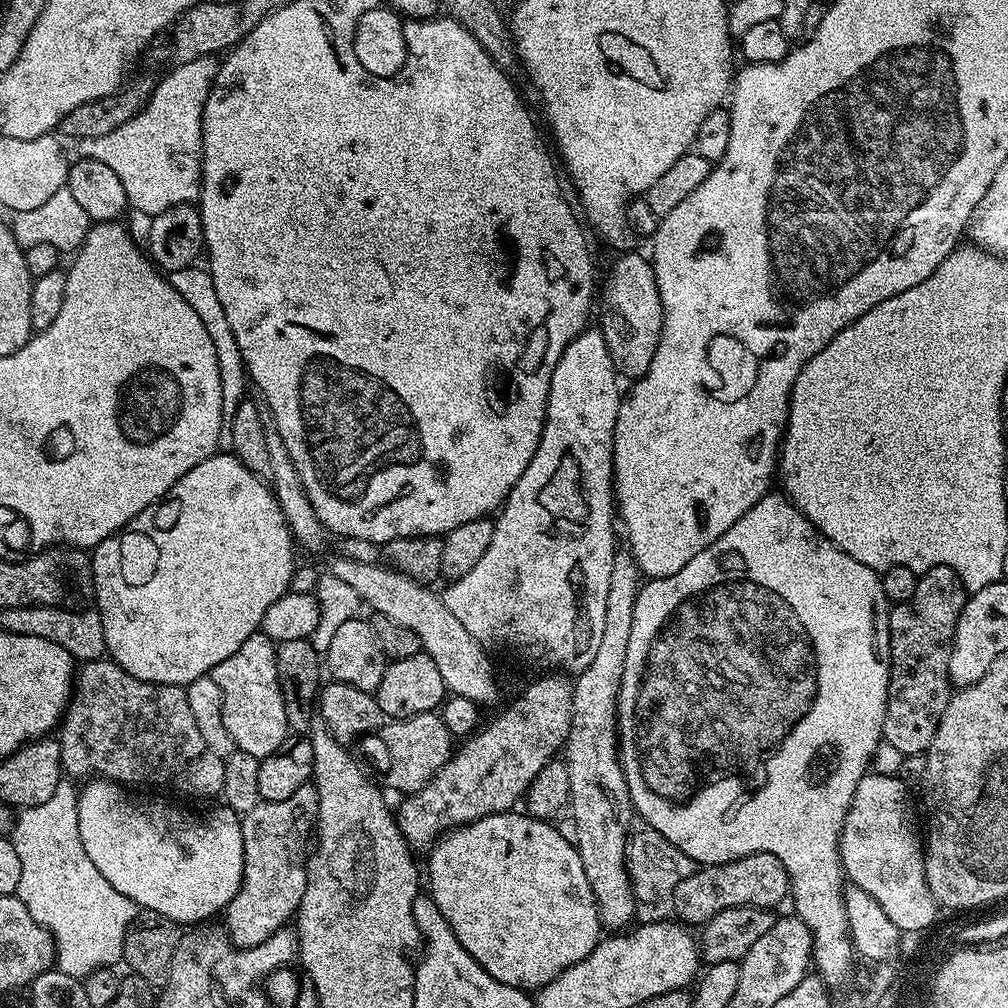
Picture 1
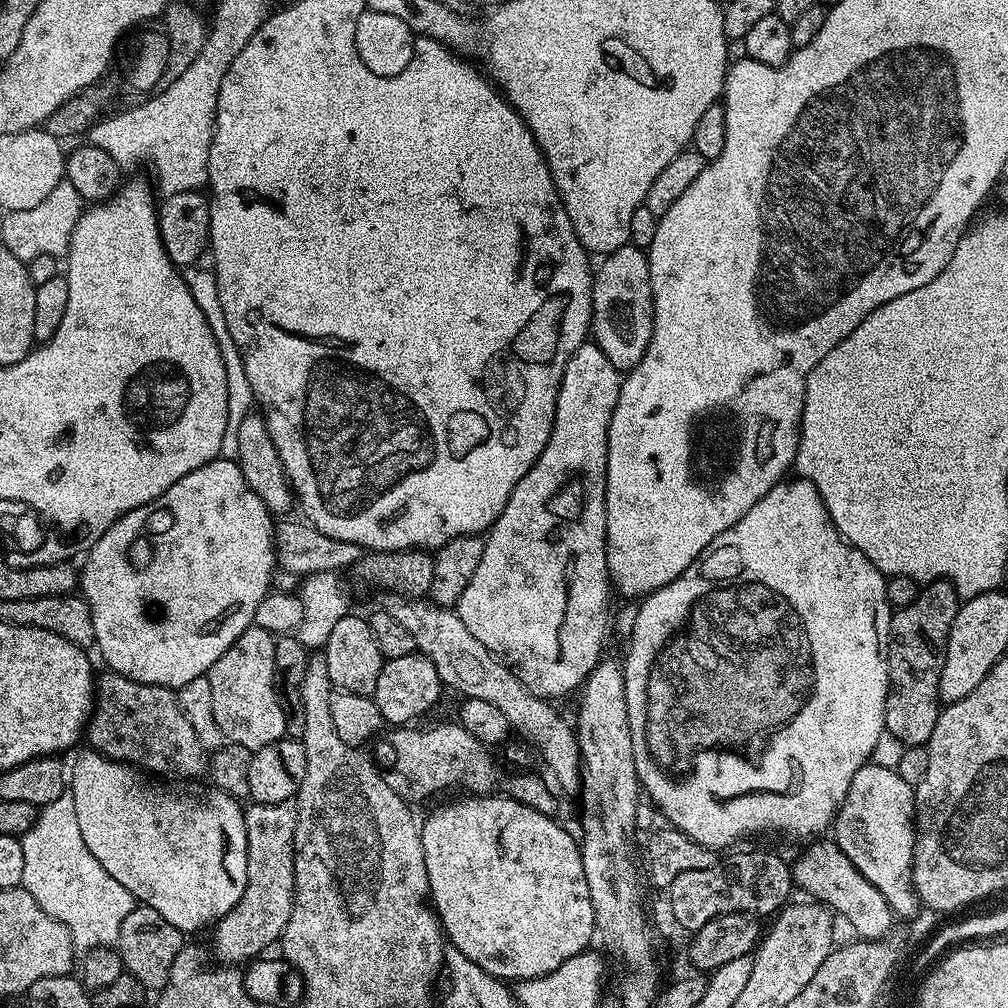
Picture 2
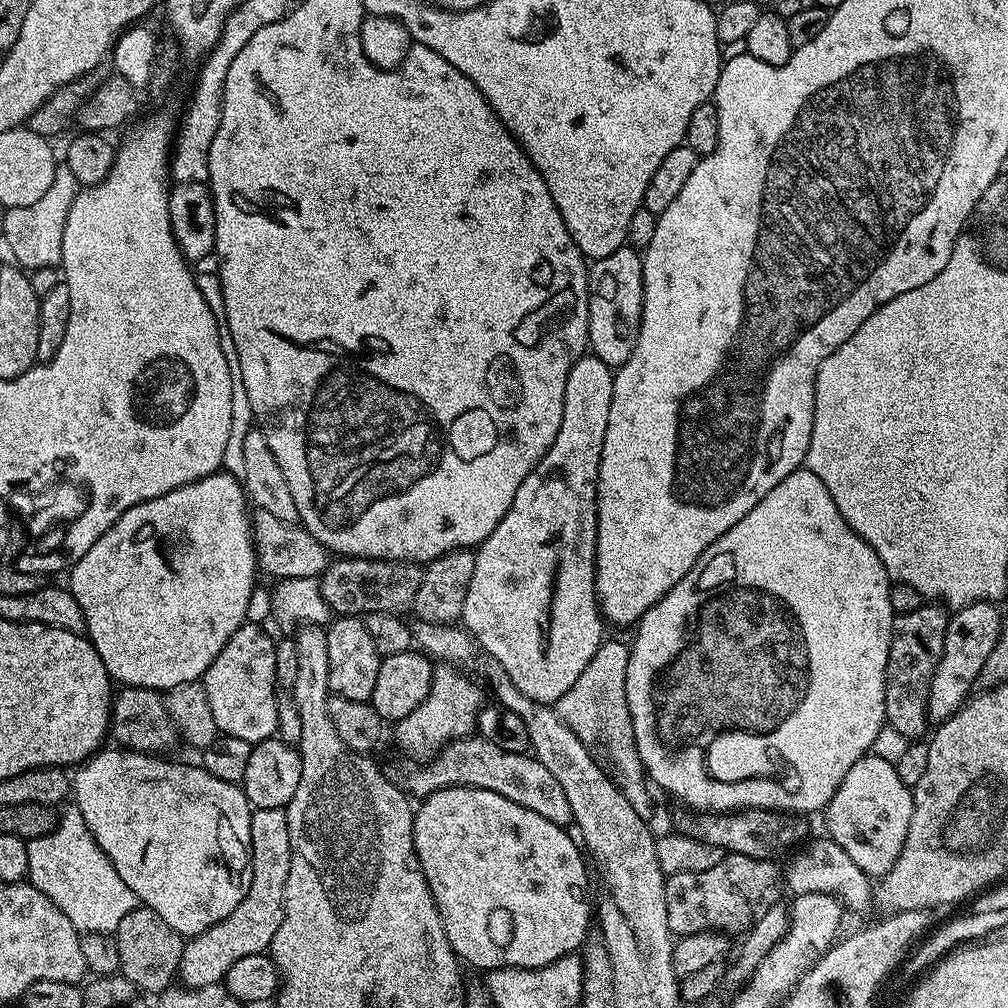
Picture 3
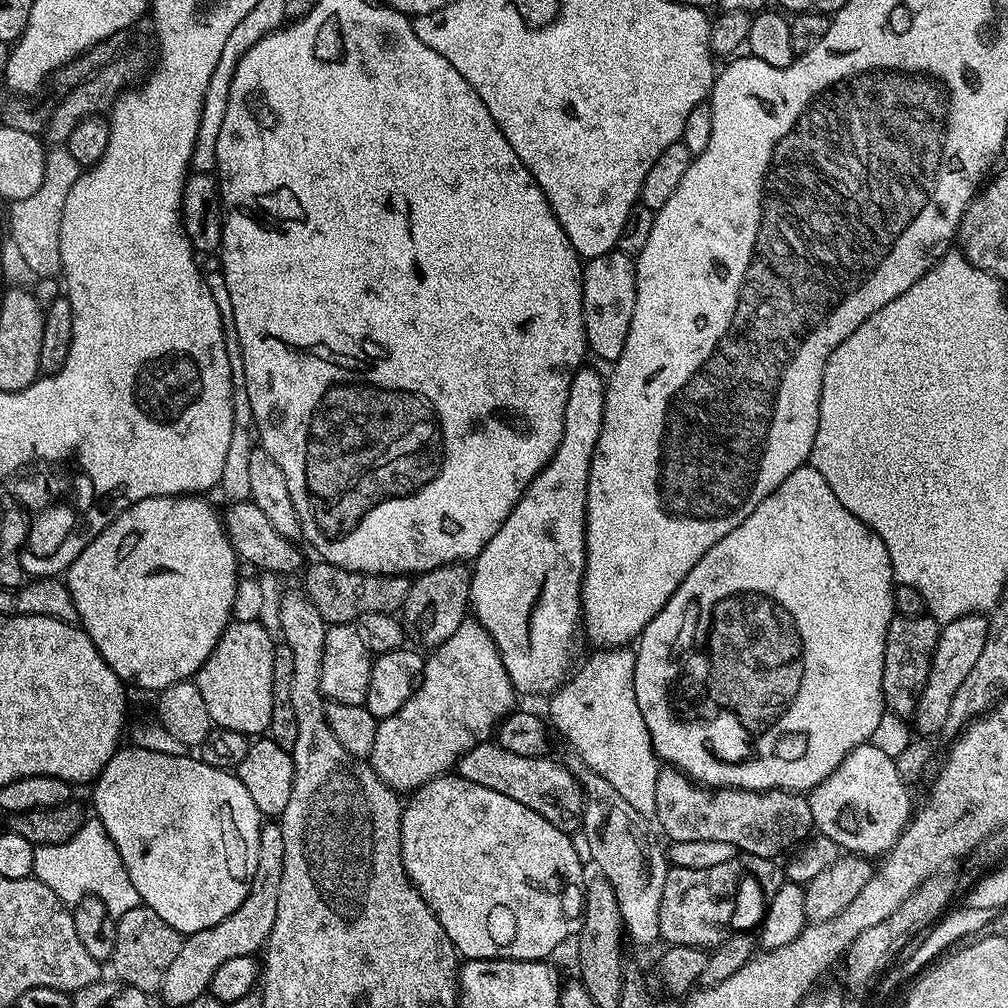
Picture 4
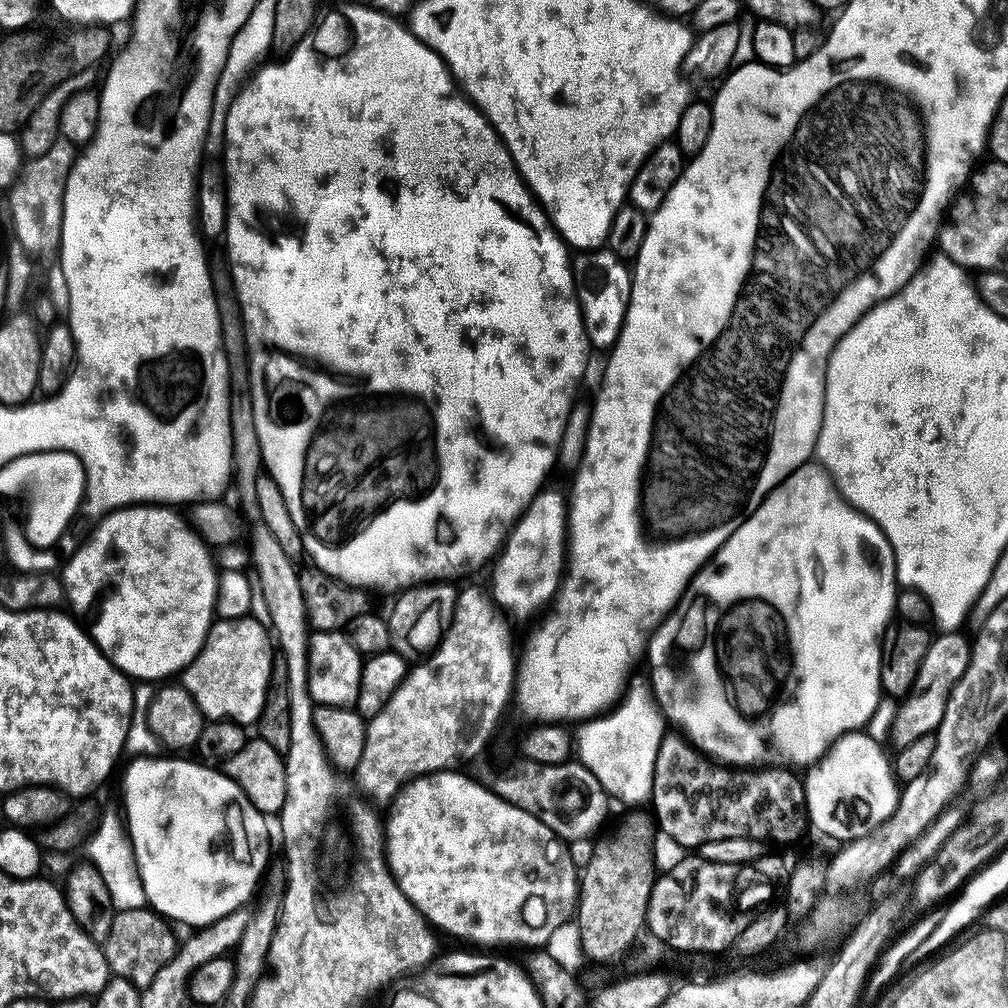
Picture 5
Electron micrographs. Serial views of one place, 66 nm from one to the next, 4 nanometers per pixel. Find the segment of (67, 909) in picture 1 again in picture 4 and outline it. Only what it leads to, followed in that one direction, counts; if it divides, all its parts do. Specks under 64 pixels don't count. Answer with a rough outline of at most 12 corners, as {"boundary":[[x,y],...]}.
{"boundary":[[99,820],[41,844],[32,867],[63,904],[118,918],[141,899]]}

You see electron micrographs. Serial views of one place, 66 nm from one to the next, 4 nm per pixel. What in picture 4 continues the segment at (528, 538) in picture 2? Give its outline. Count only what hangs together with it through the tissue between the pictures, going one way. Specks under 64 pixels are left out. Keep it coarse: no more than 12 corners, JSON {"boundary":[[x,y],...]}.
{"boundary":[[606,380],[471,565],[517,693],[556,692],[582,632],[586,494]]}

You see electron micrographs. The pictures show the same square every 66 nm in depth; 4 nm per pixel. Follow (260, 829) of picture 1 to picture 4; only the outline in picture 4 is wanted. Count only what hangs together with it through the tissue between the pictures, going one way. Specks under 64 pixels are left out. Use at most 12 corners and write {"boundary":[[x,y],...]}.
{"boundary":[[258,834],[258,870],[238,910],[193,932],[161,988],[188,1004],[231,958],[255,955],[278,914],[286,842]]}

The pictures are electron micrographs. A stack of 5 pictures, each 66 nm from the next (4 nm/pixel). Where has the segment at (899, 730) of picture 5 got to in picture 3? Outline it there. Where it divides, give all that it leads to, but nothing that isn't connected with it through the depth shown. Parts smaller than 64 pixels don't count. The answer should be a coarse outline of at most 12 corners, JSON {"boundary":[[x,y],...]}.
{"boundary":[[983,600],[949,615],[928,718],[939,726],[973,695],[1000,637]]}

